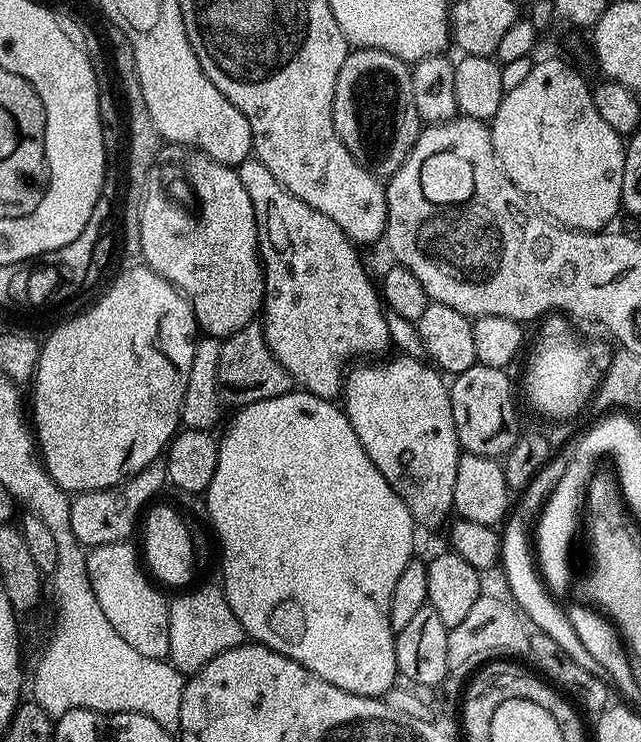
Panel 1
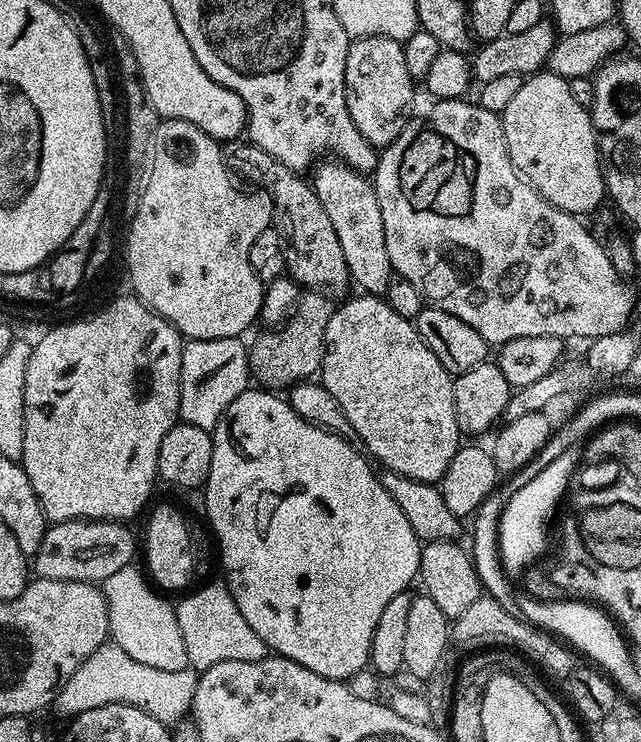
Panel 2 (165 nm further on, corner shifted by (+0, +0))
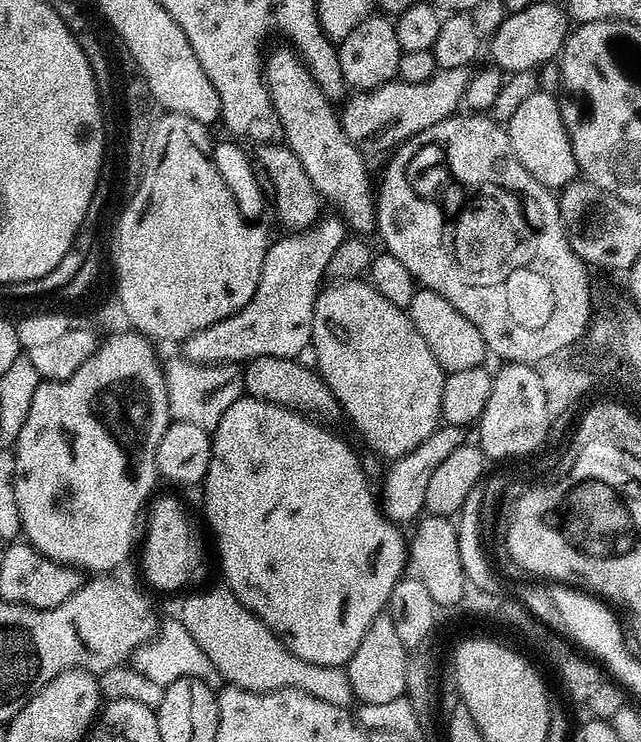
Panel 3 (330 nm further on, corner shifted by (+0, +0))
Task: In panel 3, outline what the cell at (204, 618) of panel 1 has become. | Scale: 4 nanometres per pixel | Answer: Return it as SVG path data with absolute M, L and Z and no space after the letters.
M226 586L212 588L209 592L196 592L188 596L180 604L178 618L190 630L190 638L198 642L202 654L214 662L218 674L233 688L245 688L251 692L273 692L279 688L297 688L314 698L322 698L330 702L330 706L342 706L346 709L353 707L356 695L350 686L347 667L318 666L314 662L306 662L295 656L288 647L281 642L280 637L262 623L246 605L234 595Z

